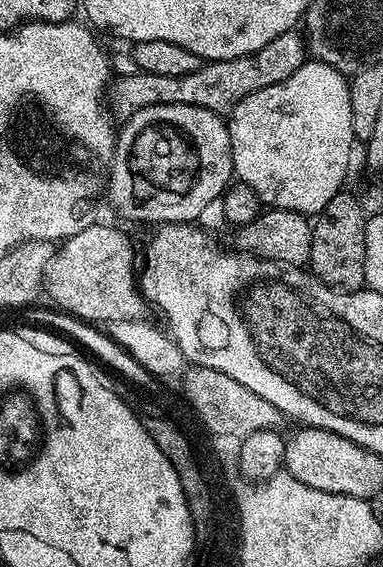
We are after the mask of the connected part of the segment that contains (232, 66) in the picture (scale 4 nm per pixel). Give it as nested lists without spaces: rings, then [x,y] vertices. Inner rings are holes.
[[[297,30],[285,31],[276,37],[276,41],[268,41],[264,49],[256,49],[256,53],[228,61],[206,61],[192,73],[184,73],[180,77],[133,73],[123,79],[115,78],[112,83],[112,111],[119,120],[125,121],[148,105],[196,105],[226,117],[237,103],[244,101],[244,97],[260,89],[268,89],[268,85],[288,81],[288,77],[292,77],[292,73],[296,73],[296,69],[307,61],[305,38]]]

